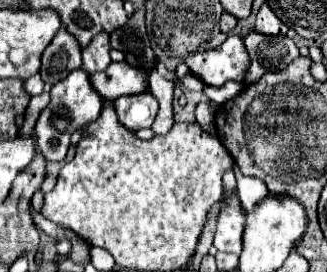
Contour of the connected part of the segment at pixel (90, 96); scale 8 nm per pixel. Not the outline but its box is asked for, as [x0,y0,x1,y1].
[35,69,103,161]

